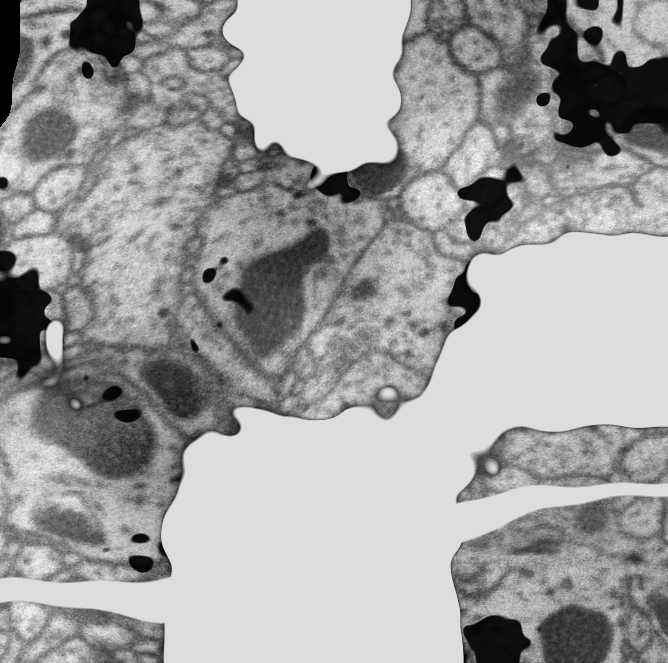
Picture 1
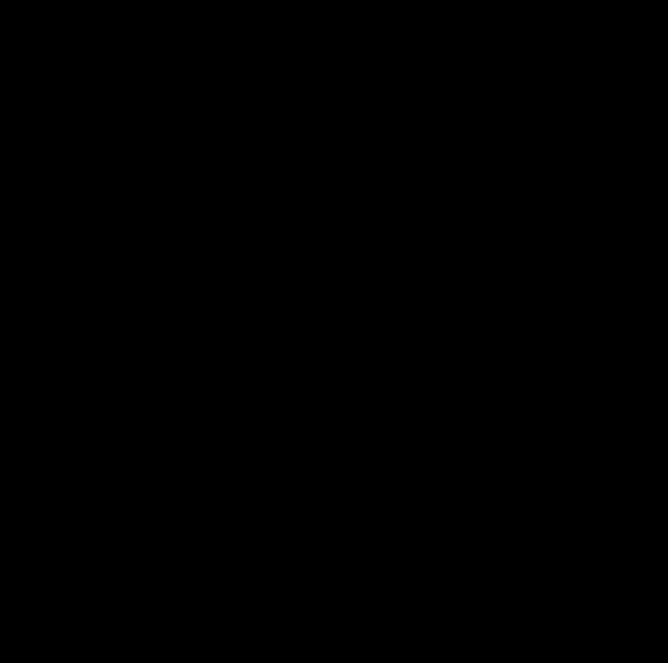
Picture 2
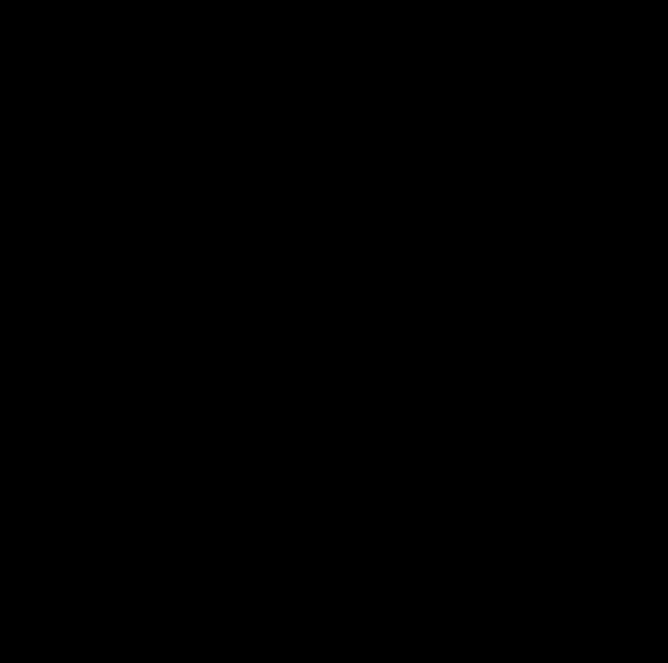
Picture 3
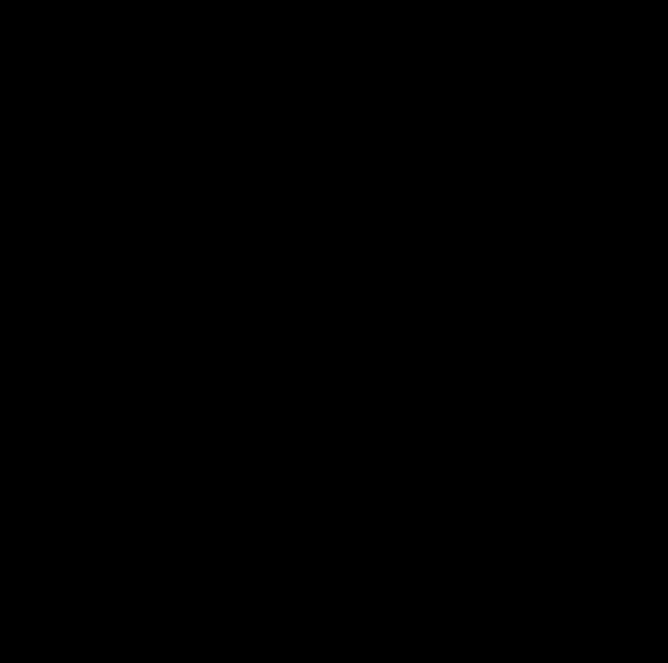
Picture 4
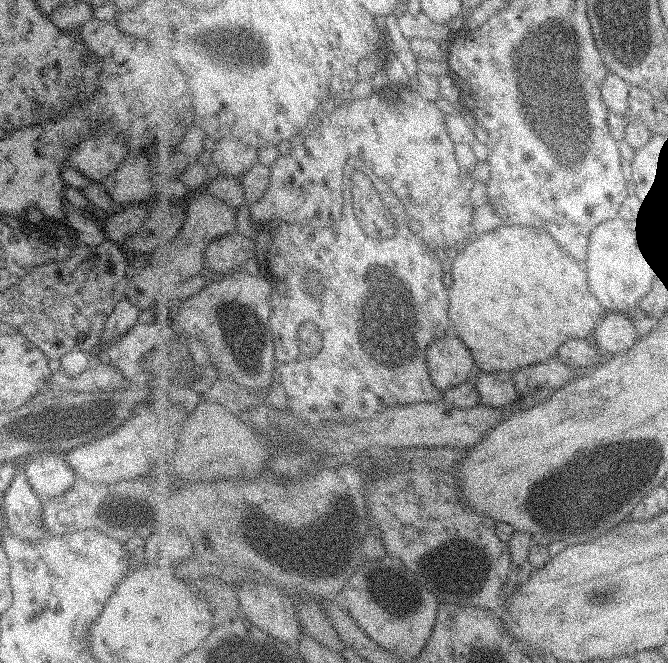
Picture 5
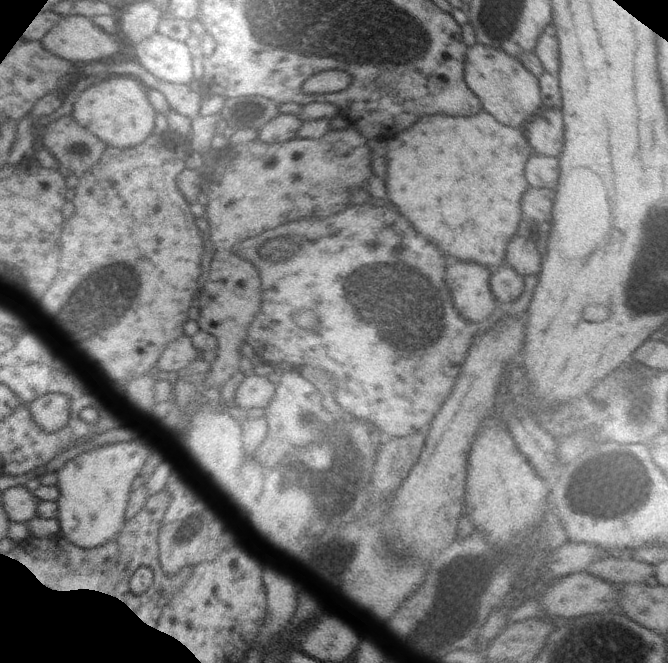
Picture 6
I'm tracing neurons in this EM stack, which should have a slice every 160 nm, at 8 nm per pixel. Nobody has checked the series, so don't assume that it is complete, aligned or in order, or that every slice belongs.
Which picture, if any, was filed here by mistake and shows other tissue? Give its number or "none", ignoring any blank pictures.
none

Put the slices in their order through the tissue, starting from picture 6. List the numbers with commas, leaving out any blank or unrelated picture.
6, 5, 1

